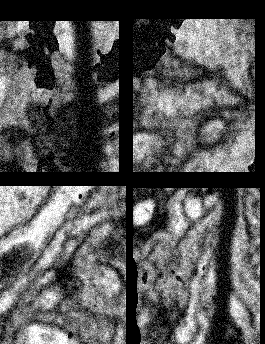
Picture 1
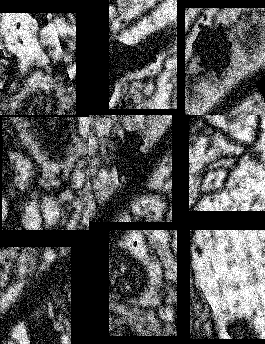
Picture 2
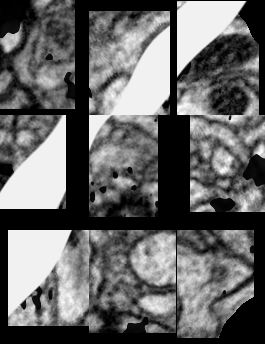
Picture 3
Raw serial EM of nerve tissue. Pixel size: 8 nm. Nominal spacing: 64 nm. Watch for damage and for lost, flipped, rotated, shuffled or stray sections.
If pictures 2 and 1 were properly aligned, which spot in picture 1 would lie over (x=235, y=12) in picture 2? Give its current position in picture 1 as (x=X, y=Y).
(x=88, y=222)

